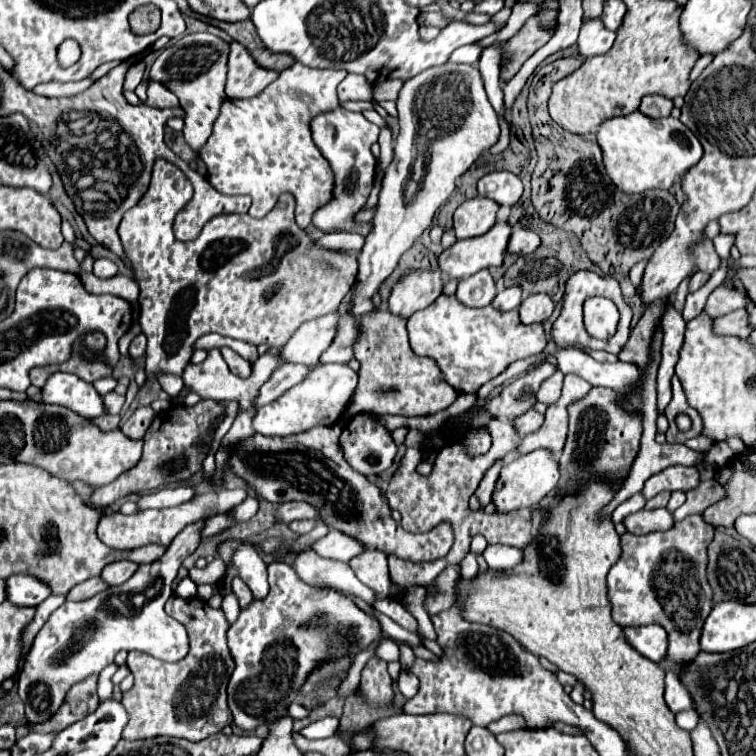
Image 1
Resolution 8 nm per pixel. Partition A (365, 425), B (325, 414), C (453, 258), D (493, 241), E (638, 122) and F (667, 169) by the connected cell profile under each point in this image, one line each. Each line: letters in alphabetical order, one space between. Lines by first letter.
A
B
C D
E F

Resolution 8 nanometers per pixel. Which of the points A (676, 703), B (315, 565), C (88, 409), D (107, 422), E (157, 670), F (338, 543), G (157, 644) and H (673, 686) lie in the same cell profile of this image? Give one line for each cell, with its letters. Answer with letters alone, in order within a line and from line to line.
A H
B
C
D
E
F
G

